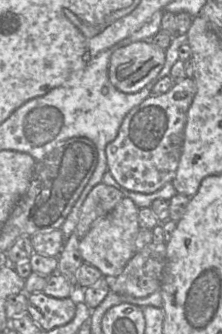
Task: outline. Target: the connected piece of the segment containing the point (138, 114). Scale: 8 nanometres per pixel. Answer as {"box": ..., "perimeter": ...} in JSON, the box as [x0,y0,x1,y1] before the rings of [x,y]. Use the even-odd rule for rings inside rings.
{"box":[106,78,196,194],"perimeter":[[[184,78],[162,95],[150,95],[124,118],[117,137],[106,146],[108,170],[125,189],[151,194],[172,183],[179,165],[188,109],[196,94],[193,78]]]}

